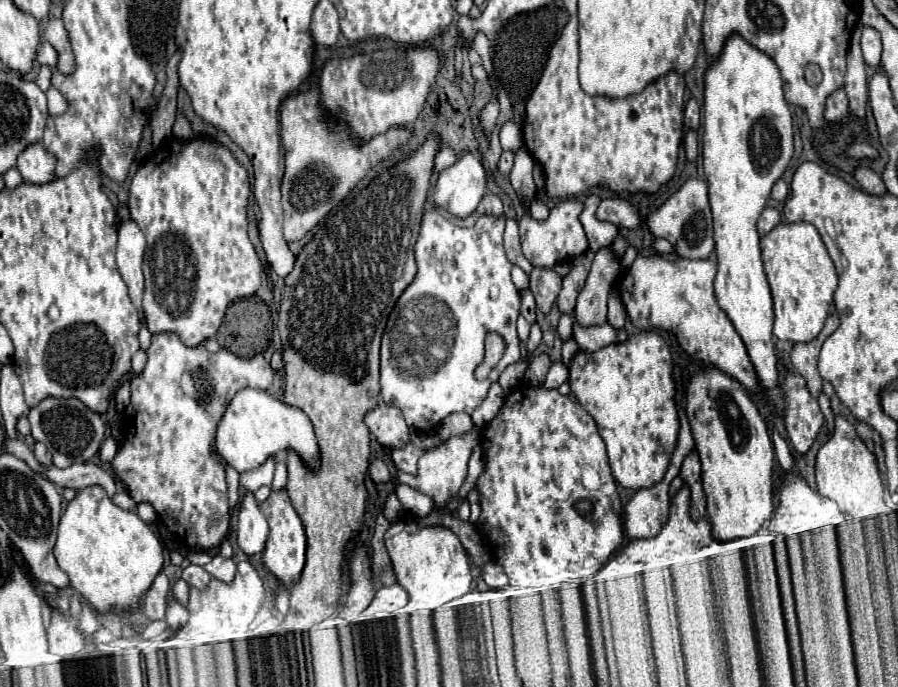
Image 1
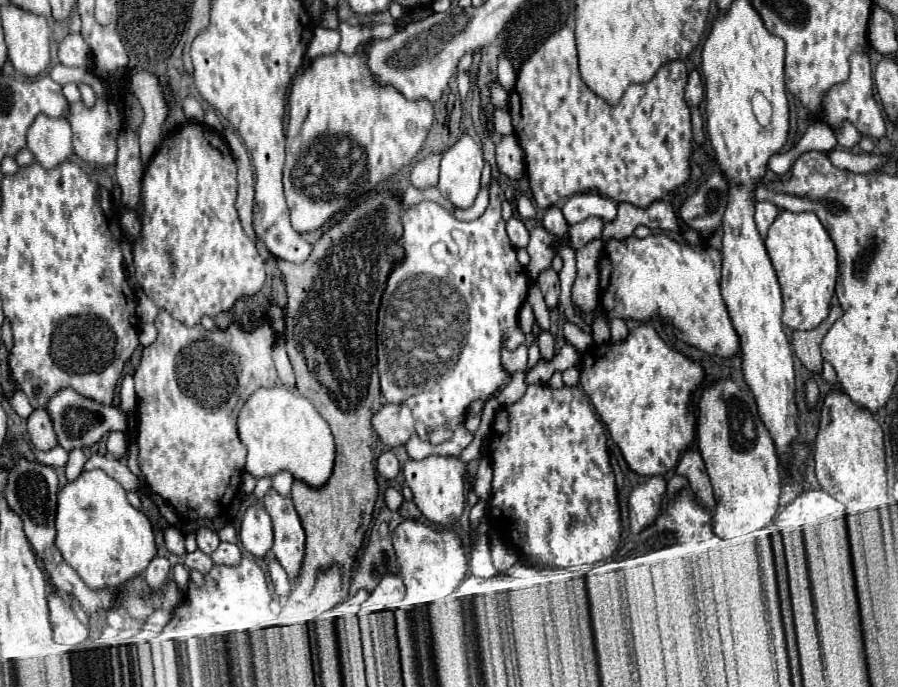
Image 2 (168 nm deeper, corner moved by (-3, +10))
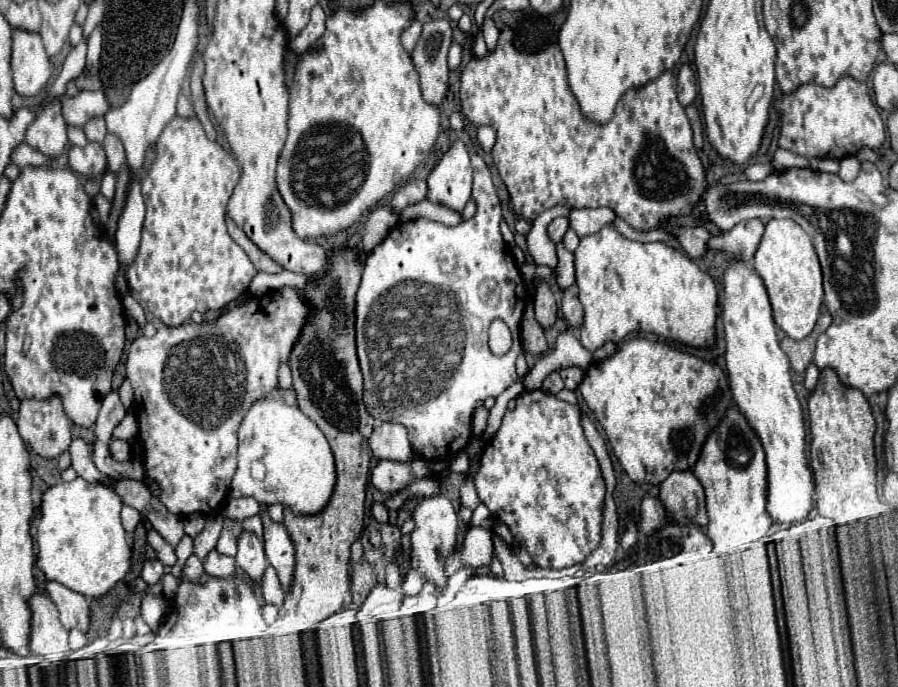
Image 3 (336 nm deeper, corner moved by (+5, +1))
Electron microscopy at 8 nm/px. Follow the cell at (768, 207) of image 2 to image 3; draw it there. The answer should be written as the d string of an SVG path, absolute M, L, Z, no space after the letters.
M754 218L754 220L740 222L736 228L728 230L728 232L720 232L718 236L714 236L710 240L708 246L712 250L726 250L736 260L742 260L744 264L750 266L762 234L764 234L764 224L762 224L762 220Z

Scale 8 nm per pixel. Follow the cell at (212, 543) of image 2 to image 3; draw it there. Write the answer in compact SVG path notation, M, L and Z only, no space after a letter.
M220 514L208 518L204 530L194 538L194 554L204 560L208 556L210 550L216 548L216 542L218 542L218 536L222 532L222 526L224 526L224 518Z

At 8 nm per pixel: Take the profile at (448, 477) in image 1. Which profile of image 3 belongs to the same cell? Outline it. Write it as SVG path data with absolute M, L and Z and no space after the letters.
M430 496L424 498L416 510L414 510L416 530L410 534L410 564L406 568L404 580L402 580L402 592L406 596L420 594L424 584L434 584L436 594L442 594L446 588L448 576L444 574L444 562L456 548L456 532L458 532L458 516L446 496Z

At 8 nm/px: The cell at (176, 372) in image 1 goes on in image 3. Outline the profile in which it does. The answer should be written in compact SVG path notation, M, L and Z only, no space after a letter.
M284 286L280 290L274 290L272 294L256 300L248 300L240 306L234 306L230 308L228 312L224 312L222 316L218 316L214 322L202 322L202 324L194 324L192 320L186 320L184 324L180 326L166 326L158 320L154 320L154 324L158 326L158 332L156 336L152 338L146 338L146 336L138 336L130 350L128 350L128 360L126 360L126 376L128 380L132 382L132 388L134 388L134 414L138 418L138 438L142 440L142 448L144 448L144 472L146 476L150 476L152 480L158 480L160 486L162 486L162 496L160 496L160 502L176 516L184 518L184 516L190 516L194 512L200 512L200 514L206 514L206 516L212 516L216 514L224 500L228 498L228 490L230 490L230 482L232 482L232 476L234 476L234 470L236 470L236 448L238 448L238 428L240 428L240 422L244 418L244 414L250 410L250 406L264 398L266 394L270 394L272 390L278 388L278 366L282 362L288 362L290 358L290 352L298 340L298 336L302 334L302 328L304 324L310 320L312 316L312 306L302 298L302 294L296 290L296 288L290 288L290 286Z

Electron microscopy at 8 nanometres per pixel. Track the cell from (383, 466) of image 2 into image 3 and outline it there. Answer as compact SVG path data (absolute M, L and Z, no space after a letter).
M414 458L412 462L396 462L396 460L380 460L372 470L372 484L386 494L396 494L404 490L410 482L432 476L432 470L426 460Z

